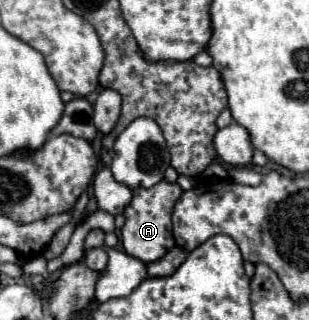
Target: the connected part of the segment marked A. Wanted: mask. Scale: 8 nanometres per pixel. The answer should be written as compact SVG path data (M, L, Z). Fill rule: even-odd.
M160 181L158 185L150 187L150 189L134 189L132 191L132 201L130 205L124 209L124 217L126 223L122 227L122 245L124 251L144 263L152 263L158 257L162 257L162 253L166 253L166 249L172 249L174 237L172 237L172 209L174 203L178 201L182 189L178 183L168 183L168 181Z

